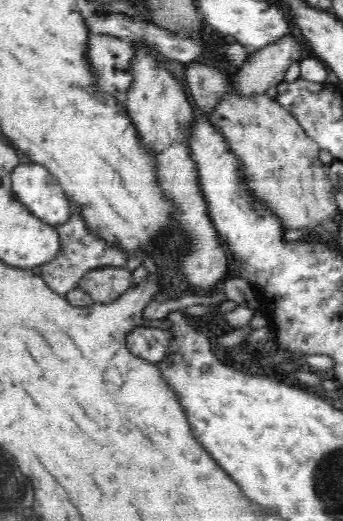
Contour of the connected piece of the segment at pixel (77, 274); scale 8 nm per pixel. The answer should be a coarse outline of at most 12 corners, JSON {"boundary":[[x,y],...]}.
{"boundary":[[78,207],[55,227],[60,253],[40,276],[64,296],[88,271],[133,272],[143,258],[125,255],[88,230]]}

